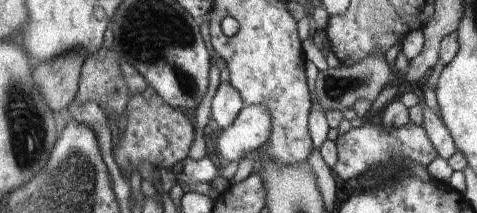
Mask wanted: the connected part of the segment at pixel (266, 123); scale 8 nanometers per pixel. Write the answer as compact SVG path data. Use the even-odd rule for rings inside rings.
M244 104L235 122L222 130L218 139L218 152L225 160L237 160L269 142L273 120L265 106Z

